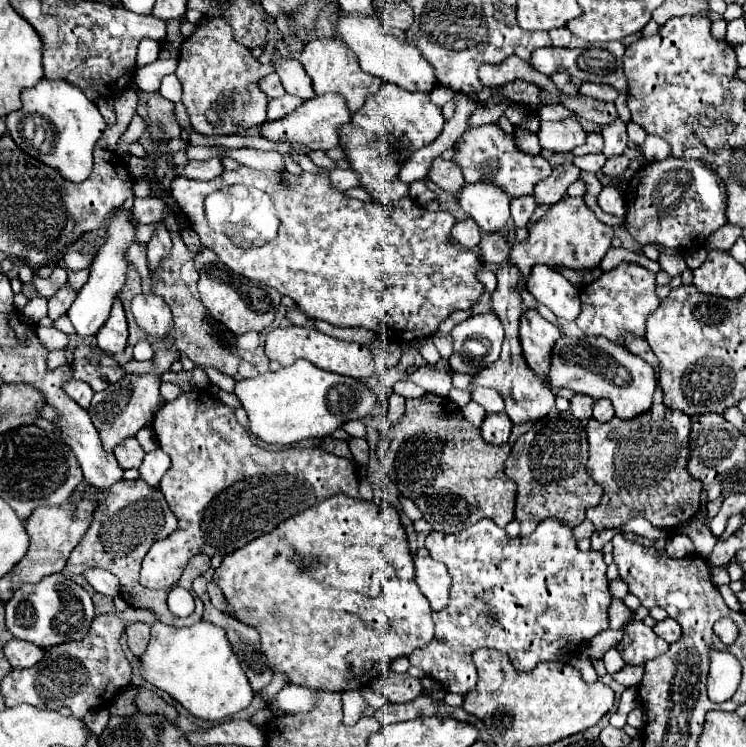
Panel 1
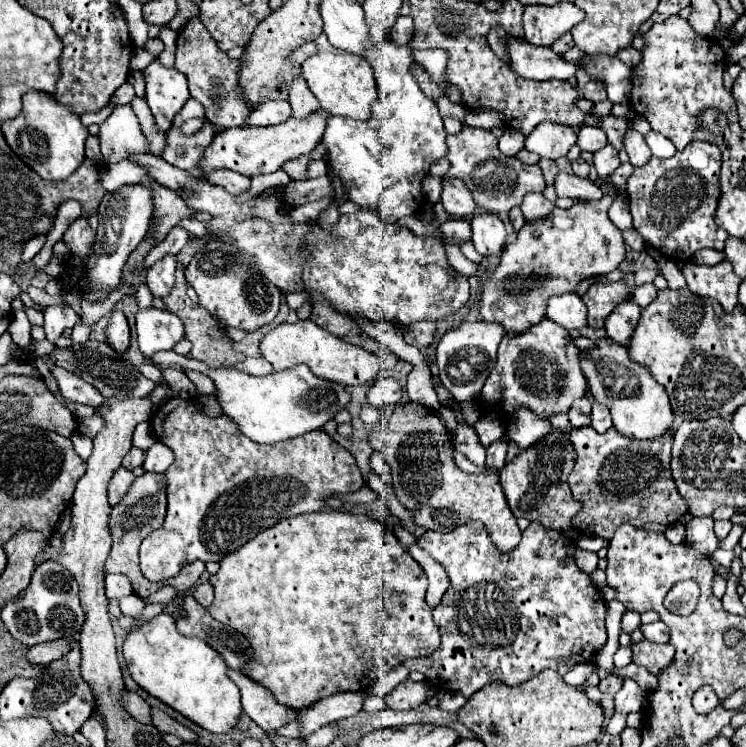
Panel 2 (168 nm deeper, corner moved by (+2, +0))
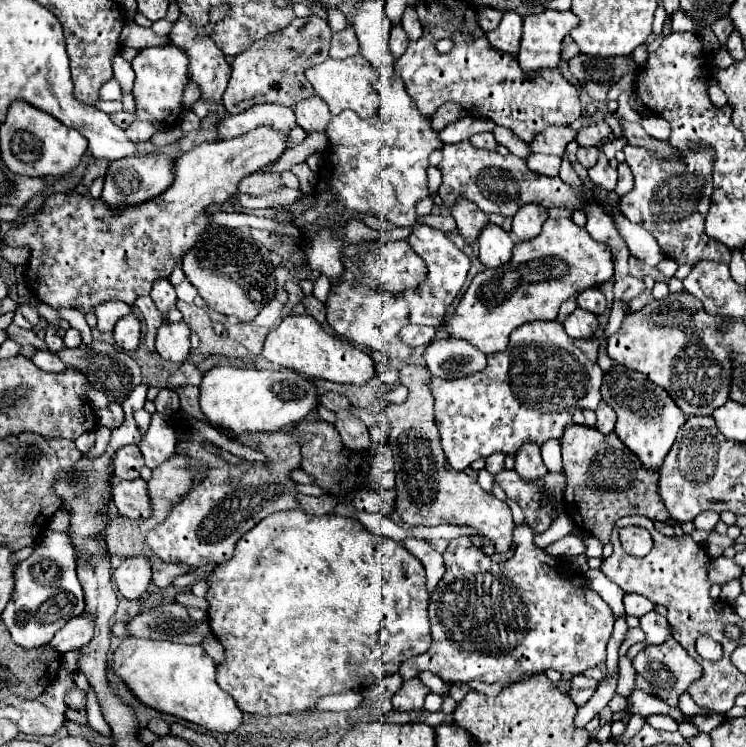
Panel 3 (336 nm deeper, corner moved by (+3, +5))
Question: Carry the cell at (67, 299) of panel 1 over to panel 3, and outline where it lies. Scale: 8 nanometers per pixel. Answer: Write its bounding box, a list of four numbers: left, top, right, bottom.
[44,324,64,354]

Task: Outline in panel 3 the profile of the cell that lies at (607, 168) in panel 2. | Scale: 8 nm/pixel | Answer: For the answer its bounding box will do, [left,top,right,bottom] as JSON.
[588,152,616,192]

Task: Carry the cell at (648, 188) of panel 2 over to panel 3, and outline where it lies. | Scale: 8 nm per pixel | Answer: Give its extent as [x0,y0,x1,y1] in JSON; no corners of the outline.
[620,146,730,264]

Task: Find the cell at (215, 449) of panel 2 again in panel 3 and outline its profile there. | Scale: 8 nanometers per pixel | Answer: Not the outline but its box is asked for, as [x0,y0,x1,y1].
[146,432,300,568]

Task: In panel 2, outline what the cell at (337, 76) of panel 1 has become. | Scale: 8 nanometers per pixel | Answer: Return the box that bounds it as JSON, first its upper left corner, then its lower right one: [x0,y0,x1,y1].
[301,33,377,121]

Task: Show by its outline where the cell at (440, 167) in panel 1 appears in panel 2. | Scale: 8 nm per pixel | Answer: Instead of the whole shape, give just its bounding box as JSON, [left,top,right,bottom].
[441,177,477,217]

